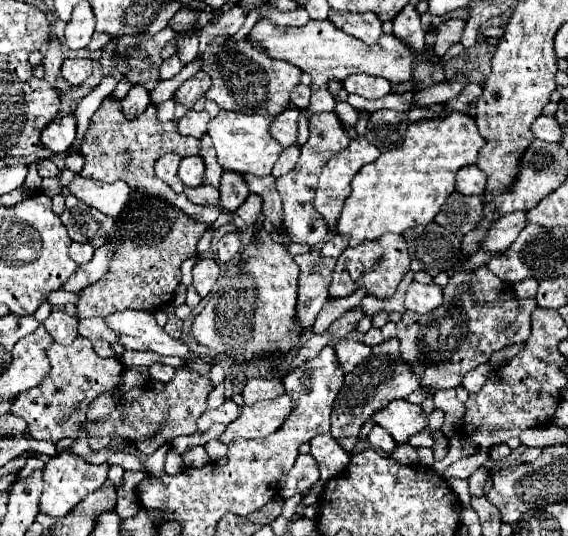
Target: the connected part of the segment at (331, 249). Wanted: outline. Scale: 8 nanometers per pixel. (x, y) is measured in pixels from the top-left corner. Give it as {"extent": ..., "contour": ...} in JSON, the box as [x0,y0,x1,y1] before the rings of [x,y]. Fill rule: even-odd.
{"extent":[321,235,347,258],"contour":[[[335,235],[333,239],[329,239],[323,247],[321,247],[321,255],[325,257],[338,258],[341,255],[342,249],[347,247],[347,237],[341,237],[341,235]]]}

